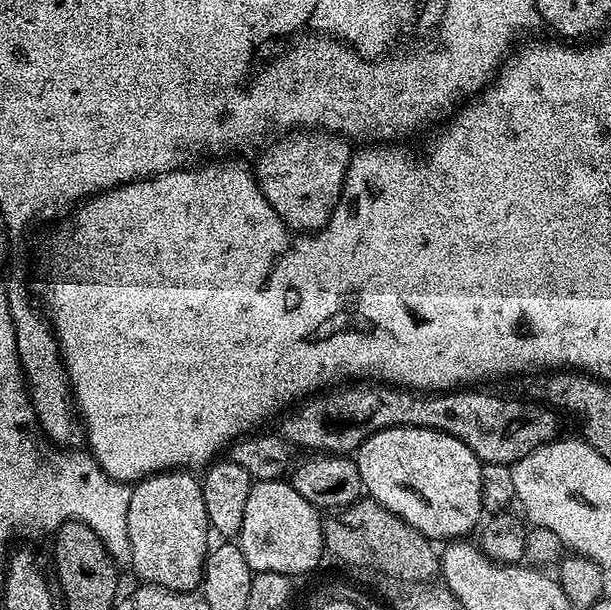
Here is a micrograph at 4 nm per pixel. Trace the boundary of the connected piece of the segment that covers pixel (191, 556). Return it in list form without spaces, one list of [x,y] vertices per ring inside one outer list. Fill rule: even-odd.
[[[168,471],[165,473],[155,473],[152,477],[144,477],[142,481],[134,482],[131,498],[129,499],[129,543],[131,544],[131,555],[129,564],[135,568],[135,573],[143,583],[160,585],[166,589],[176,589],[178,593],[191,593],[200,588],[203,579],[203,563],[207,559],[209,544],[207,545],[207,533],[211,529],[209,515],[205,511],[205,495],[200,478],[191,471]]]

